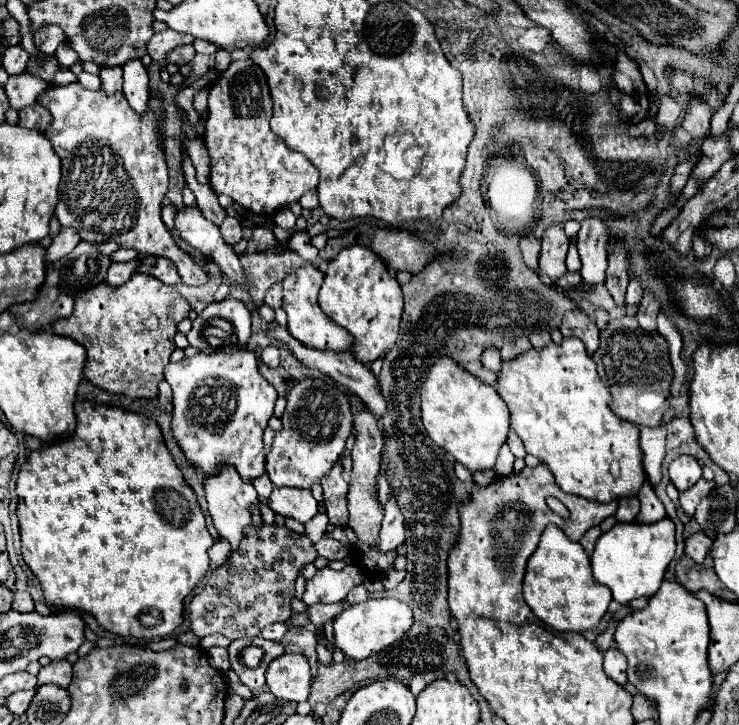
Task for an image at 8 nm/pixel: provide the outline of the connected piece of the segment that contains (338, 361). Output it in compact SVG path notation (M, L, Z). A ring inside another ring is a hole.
M269 324L269 336L273 336L273 338L285 342L285 344L291 348L291 352L297 356L297 360L301 360L305 366L315 368L315 370L319 370L319 372L331 376L335 382L349 386L349 388L355 392L355 396L365 404L365 408L367 408L377 420L381 420L381 418L385 416L387 400L385 400L385 396L381 394L381 388L379 388L379 382L377 382L375 374L371 372L371 368L369 368L367 364L359 362L353 354L349 354L349 352L341 352L341 354L337 354L337 352L321 352L321 350L305 348L305 346L299 344L299 342L297 342L297 340L285 330L285 328L281 328L281 326L277 326L277 324Z

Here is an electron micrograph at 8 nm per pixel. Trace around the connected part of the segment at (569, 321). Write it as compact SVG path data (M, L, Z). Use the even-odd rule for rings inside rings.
M571 310L571 312L565 312L563 316L563 322L561 322L561 334L565 338L579 338L583 340L585 348L587 348L587 354L593 354L597 350L597 344L599 344L599 328L597 324L581 310Z

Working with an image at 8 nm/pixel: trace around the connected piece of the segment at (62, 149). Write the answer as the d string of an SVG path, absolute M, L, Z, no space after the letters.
M79 82L51 86L39 102L53 114L53 124L45 130L45 136L63 164L59 204L55 208L61 226L77 226L81 238L93 244L113 240L141 254L165 256L175 262L185 284L205 284L209 274L177 248L161 220L161 202L167 192L165 140L161 134L165 106L161 94L149 90L145 116L129 106L123 92L107 96L103 90L87 90Z

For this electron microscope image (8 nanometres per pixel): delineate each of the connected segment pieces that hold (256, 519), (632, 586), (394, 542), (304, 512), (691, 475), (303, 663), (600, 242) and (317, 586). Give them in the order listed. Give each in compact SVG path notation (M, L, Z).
M223 468L217 476L207 478L205 492L207 492L209 514L213 518L213 524L219 532L219 536L231 544L231 550L237 550L237 546L245 538L245 530L249 526L261 528L263 518L261 518L261 510L259 510L259 506L261 506L259 494L255 492L253 484L241 480L241 476L237 476L237 472L233 472L233 468Z
M663 518L653 524L617 522L609 532L601 534L591 554L593 576L599 584L607 586L613 600L629 604L635 598L653 596L665 576L669 562L675 556L675 524L671 518Z
M389 492L389 500L385 504L385 518L379 532L379 550L389 552L395 550L405 540L405 518L397 506L395 494Z
M275 488L267 498L267 506L275 514L293 518L301 524L309 522L317 514L317 500L303 488Z
M679 456L669 464L669 476L679 492L689 490L701 478L701 466L693 456Z
M283 654L267 668L267 686L281 698L291 702L305 702L311 688L311 670L303 654Z
M587 216L581 222L581 230L577 234L577 248L583 264L581 276L587 286L597 286L605 282L607 242L609 242L609 228L605 220L597 216Z
M353 564L343 568L343 573L325 566L317 570L311 580L307 580L303 602L307 606L319 604L319 602L323 604L339 602L349 594L353 586L363 584L363 580L365 580L365 572Z

